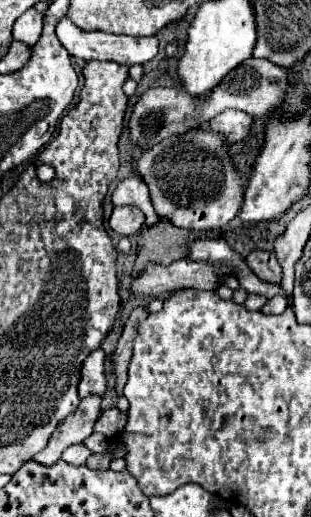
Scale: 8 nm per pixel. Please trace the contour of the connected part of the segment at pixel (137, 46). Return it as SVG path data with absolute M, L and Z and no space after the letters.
M62 16L56 26L56 36L60 44L68 50L70 56L82 60L114 60L118 64L144 64L158 54L158 38L130 38L130 36L114 36L106 32L84 32L78 28L68 16Z

